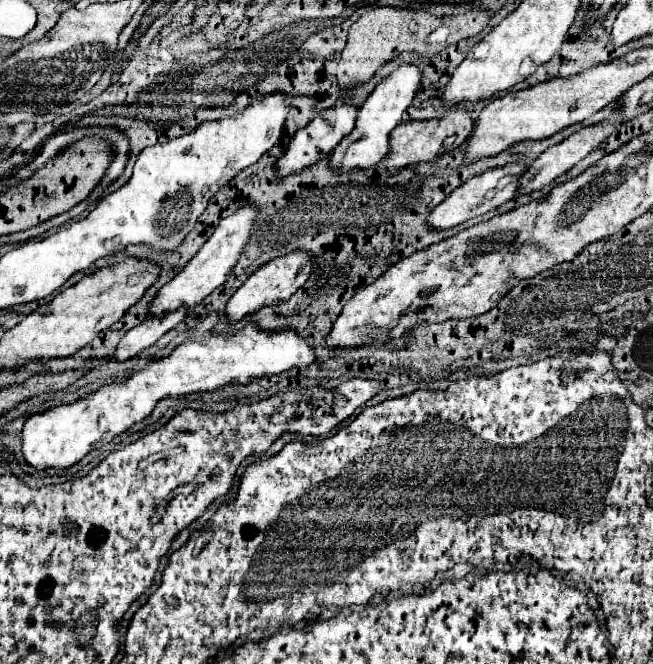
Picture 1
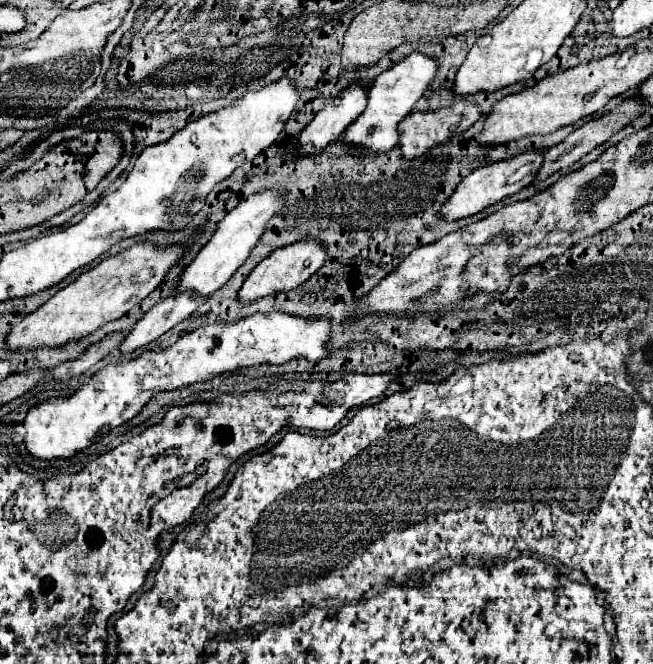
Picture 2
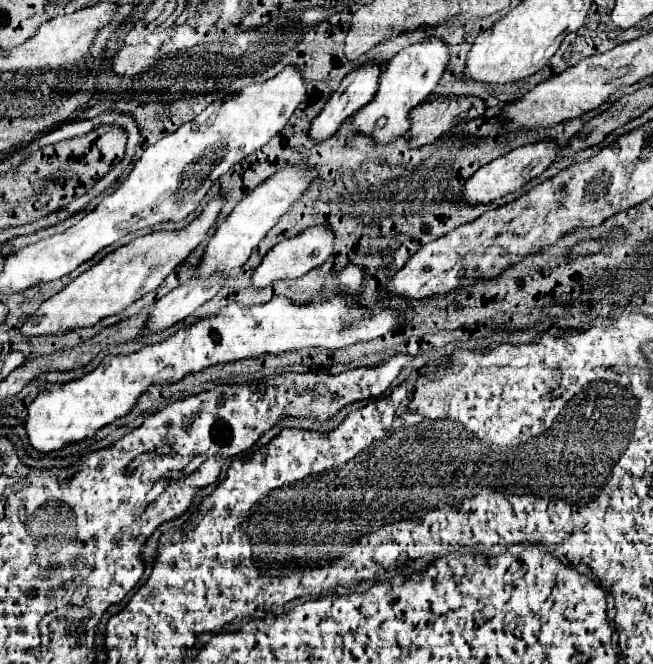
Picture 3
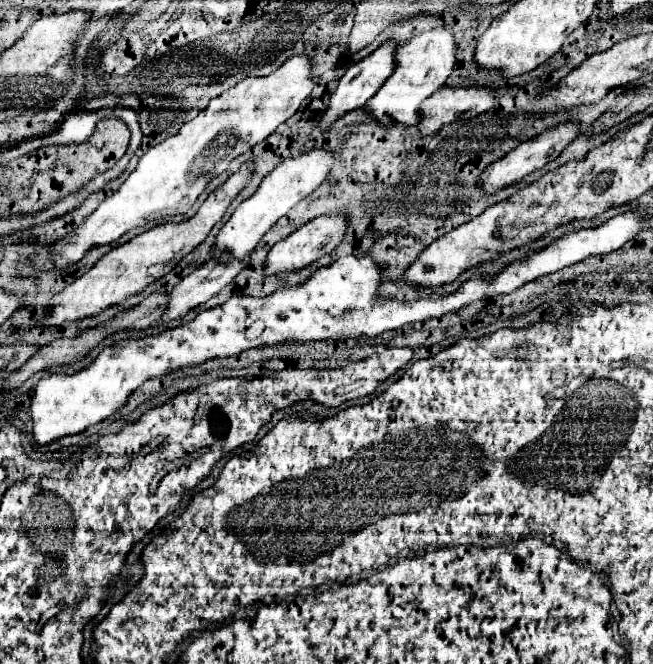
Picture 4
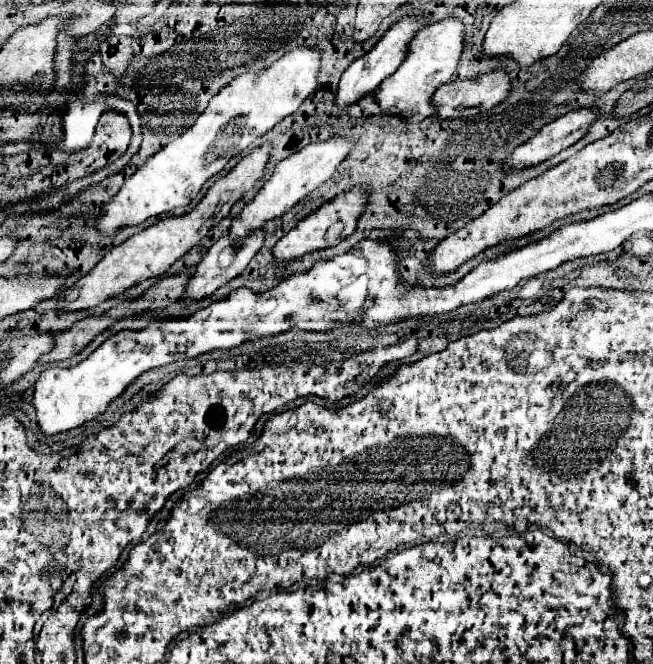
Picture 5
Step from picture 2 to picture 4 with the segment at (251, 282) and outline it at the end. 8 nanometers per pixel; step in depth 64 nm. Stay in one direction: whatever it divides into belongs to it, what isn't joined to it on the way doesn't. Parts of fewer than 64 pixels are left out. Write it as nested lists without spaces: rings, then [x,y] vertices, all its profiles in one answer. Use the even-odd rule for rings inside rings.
[[[332,214],[332,216],[320,216],[320,218],[314,218],[310,220],[308,224],[304,224],[302,228],[298,228],[296,232],[292,232],[288,238],[276,242],[268,256],[266,256],[266,262],[264,262],[264,276],[272,276],[272,274],[282,274],[282,272],[296,272],[296,270],[302,270],[310,264],[314,264],[316,260],[320,260],[322,256],[330,254],[338,244],[340,240],[344,238],[344,232],[346,232],[346,218],[340,216],[340,214]]]

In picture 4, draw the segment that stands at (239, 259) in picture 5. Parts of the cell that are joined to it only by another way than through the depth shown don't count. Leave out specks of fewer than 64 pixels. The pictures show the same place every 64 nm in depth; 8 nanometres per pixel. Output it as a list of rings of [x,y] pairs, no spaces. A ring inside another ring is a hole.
[[[208,260],[206,264],[202,264],[200,268],[196,268],[192,274],[188,274],[186,278],[182,278],[180,284],[176,284],[170,292],[170,300],[166,304],[166,310],[162,314],[162,322],[170,322],[170,320],[176,320],[176,318],[182,318],[186,316],[192,308],[204,304],[206,300],[210,300],[214,294],[218,294],[226,284],[230,284],[234,280],[234,276],[246,266],[246,260],[240,262],[240,260],[232,260],[230,264],[226,262],[216,262],[216,260]]]

